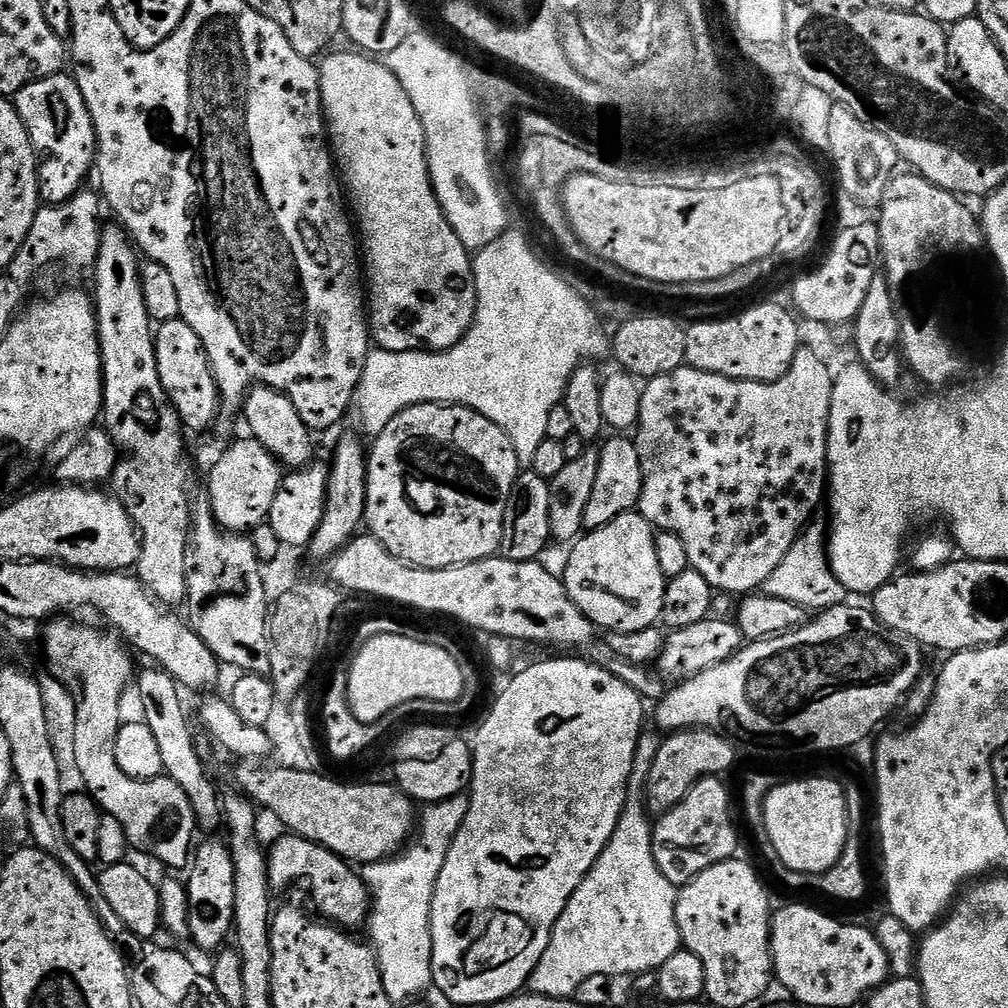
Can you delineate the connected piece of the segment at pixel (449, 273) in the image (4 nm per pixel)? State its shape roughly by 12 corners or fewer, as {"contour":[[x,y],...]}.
{"contour":[[329,51],[326,136],[366,269],[370,336],[444,352],[473,257],[387,63]]}

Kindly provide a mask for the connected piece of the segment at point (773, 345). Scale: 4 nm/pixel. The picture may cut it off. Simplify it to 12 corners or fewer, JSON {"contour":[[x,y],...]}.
{"contour":[[760,304],[689,323],[687,367],[782,379],[802,347],[797,317]]}

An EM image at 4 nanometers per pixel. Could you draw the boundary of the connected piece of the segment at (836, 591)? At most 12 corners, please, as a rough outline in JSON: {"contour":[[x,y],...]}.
{"contour":[[809,523],[762,592],[819,614],[845,603],[828,528]]}

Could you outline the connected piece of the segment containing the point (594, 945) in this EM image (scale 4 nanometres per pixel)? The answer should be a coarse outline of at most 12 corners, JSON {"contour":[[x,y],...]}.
{"contour":[[641,731],[628,800],[532,971],[572,998],[594,974],[681,951],[678,888],[658,870]]}

